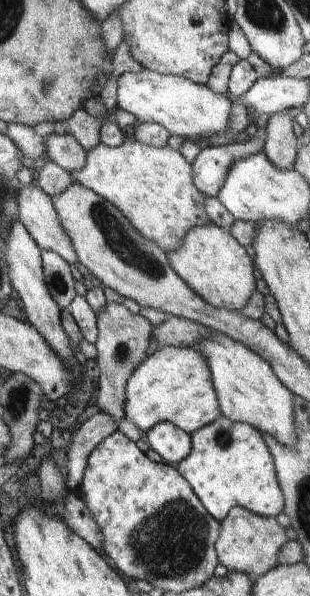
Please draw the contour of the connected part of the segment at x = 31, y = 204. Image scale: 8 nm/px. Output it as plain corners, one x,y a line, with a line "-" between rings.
22,186
17,194
18,220
23,222
42,251
52,251
68,264
78,264
72,241
61,225
51,197
40,187

